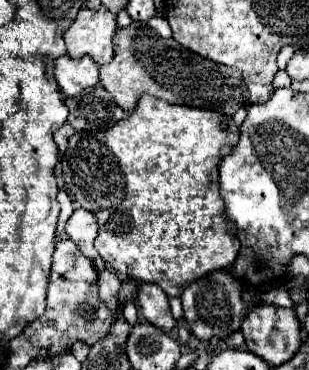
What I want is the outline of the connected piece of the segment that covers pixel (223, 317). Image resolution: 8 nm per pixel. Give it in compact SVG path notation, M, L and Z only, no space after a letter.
M212 272L208 274L208 278L196 280L182 292L180 298L184 308L184 320L188 322L190 332L200 340L210 340L214 336L224 340L232 332L240 330L244 316L250 312L250 306L242 300L242 284L240 280L232 278L230 272Z

